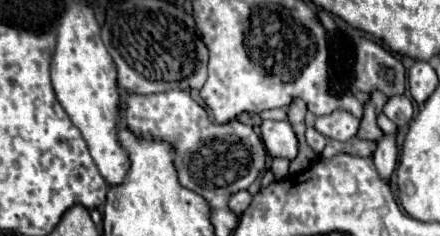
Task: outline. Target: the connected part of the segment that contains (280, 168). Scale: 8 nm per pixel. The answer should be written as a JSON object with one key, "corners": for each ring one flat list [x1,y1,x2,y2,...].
{"corners":[[275,158,273,160,273,174,275,174,275,180,283,180,287,176,287,168,289,168,289,160,287,158]]}

